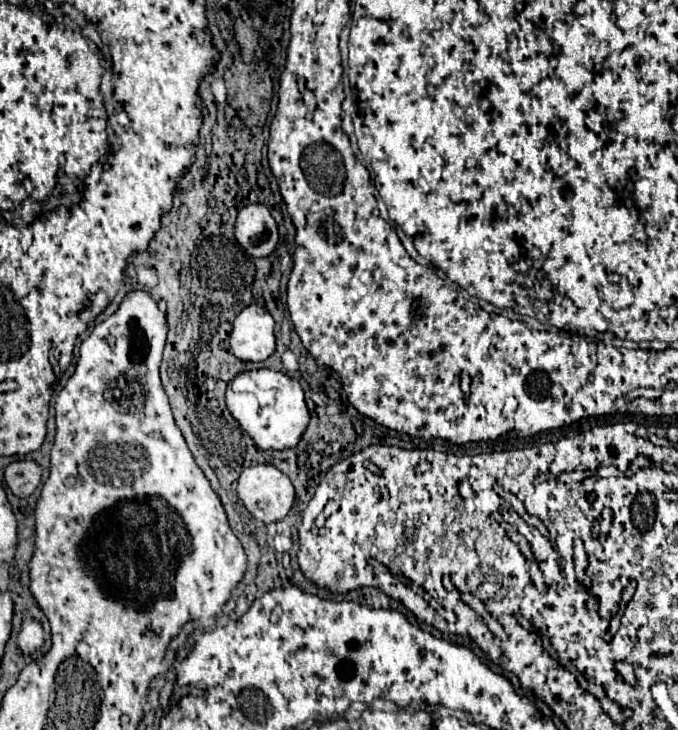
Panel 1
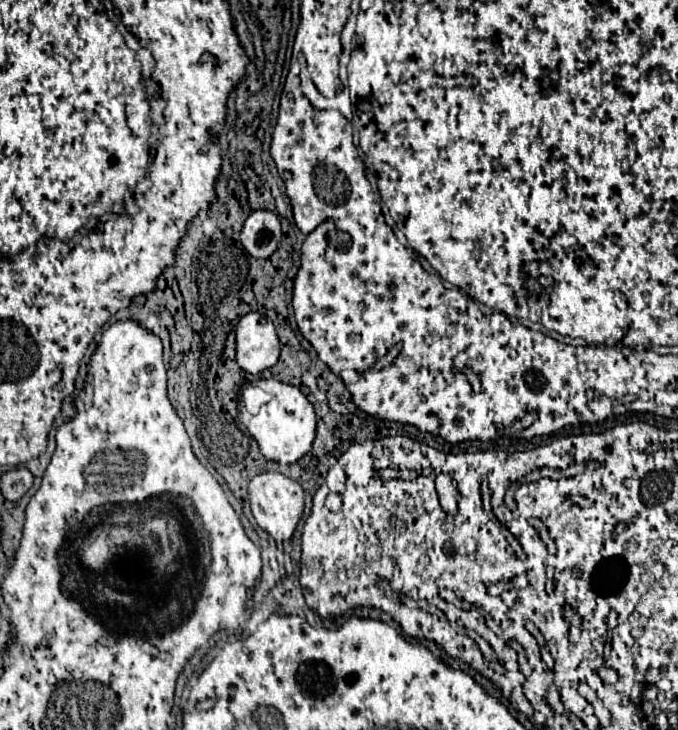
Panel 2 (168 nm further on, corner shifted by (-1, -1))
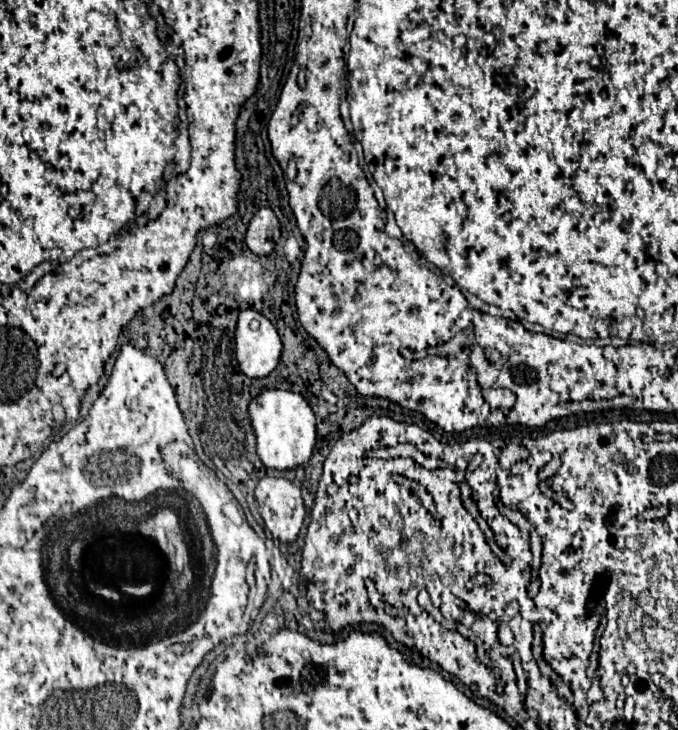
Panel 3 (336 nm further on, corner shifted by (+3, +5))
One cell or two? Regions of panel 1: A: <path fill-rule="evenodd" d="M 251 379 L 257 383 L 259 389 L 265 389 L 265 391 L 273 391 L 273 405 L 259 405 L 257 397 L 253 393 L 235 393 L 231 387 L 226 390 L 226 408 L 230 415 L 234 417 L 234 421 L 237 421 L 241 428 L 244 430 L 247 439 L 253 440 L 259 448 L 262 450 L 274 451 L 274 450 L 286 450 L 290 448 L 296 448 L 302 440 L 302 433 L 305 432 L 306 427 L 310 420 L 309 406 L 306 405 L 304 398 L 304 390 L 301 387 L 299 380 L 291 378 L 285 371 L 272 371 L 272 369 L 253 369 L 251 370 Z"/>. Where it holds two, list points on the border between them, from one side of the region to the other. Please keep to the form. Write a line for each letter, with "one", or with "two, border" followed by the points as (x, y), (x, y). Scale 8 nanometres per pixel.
A: one

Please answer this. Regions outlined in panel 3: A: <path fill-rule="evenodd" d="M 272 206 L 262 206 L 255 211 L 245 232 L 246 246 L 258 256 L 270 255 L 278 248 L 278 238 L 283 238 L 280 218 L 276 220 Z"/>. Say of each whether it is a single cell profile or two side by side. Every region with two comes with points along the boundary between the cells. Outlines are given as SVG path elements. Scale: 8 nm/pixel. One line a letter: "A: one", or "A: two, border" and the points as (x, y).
A: one

